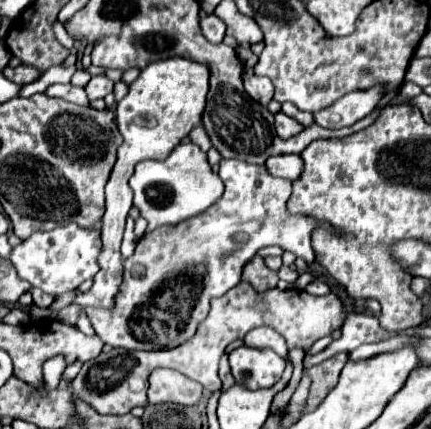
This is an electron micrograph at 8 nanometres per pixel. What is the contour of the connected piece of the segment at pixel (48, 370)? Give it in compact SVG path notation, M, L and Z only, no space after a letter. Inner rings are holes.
M55 356L53 359L44 362L43 377L48 391L52 391L58 386L66 367L67 364L63 356Z

